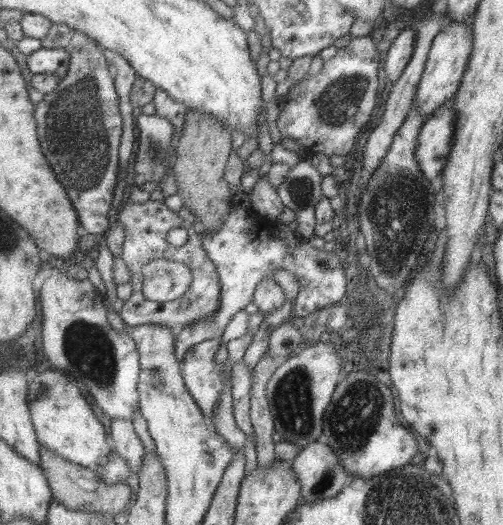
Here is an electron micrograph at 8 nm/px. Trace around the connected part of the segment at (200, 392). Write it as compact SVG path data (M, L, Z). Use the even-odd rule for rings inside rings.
M220 338L198 342L184 354L180 363L184 386L208 422L214 417L214 407L218 405L225 387L222 380L223 363L214 362L220 344Z

